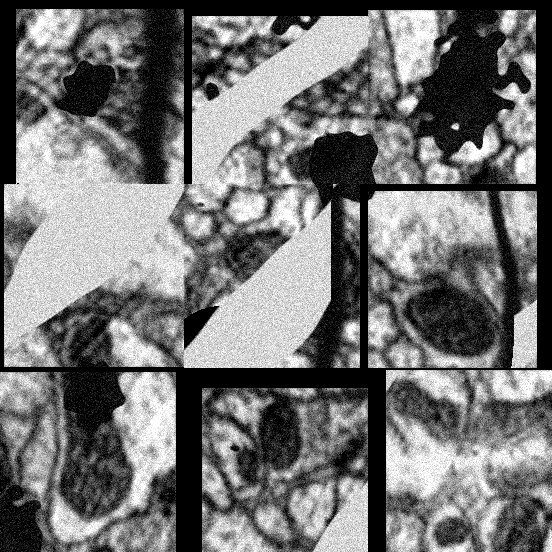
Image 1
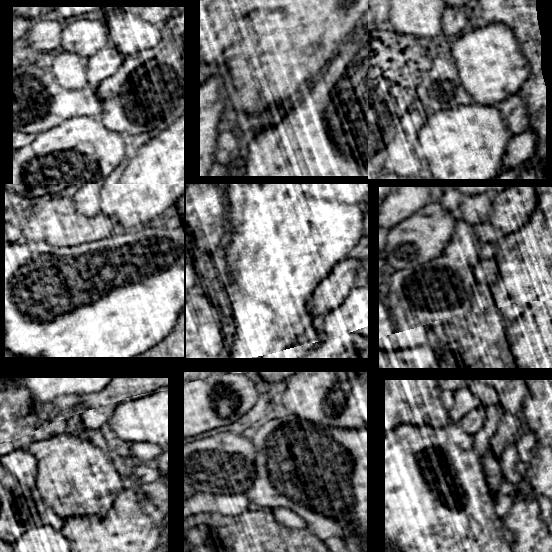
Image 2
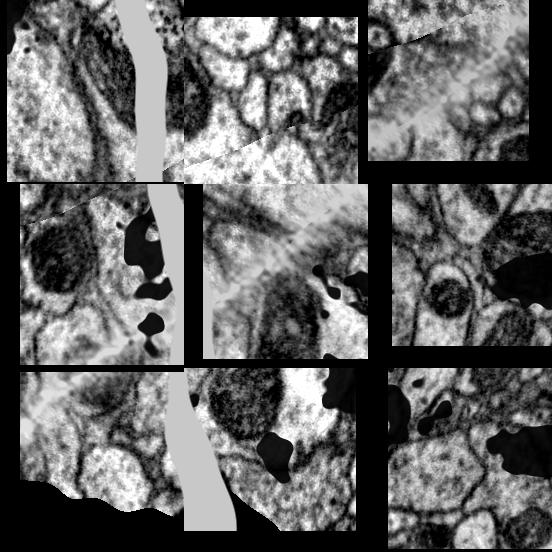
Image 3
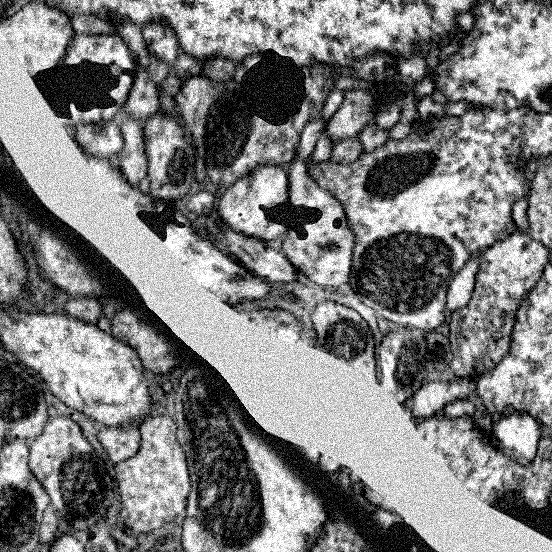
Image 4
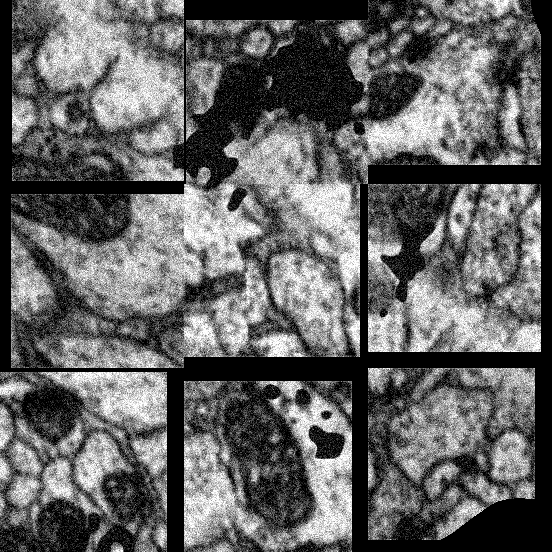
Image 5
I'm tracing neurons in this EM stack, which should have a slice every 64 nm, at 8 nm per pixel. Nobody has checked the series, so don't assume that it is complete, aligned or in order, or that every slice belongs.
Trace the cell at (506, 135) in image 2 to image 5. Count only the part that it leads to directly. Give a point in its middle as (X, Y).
(137, 93)

